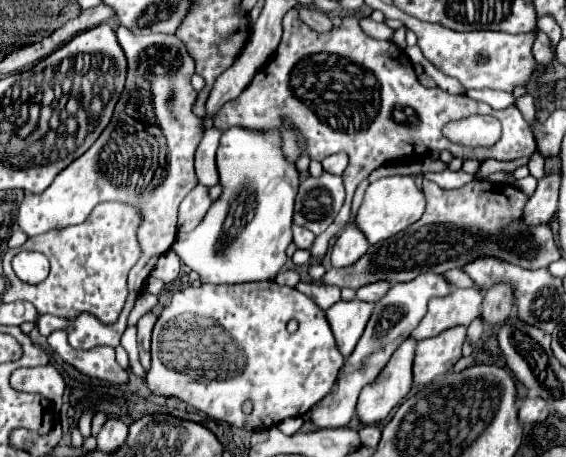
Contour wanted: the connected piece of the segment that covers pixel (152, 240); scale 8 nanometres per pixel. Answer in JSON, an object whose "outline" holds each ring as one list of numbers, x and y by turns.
{"outline":[[125,26,117,28,117,40,127,56,129,74,109,128,103,130,97,142,83,156,61,170,45,192,25,192,17,216,20,229,27,236,37,236,53,228,85,222,91,210,105,200,137,204,145,214,145,220,139,228,143,254,129,272,129,296,117,322,103,324,87,312,81,312,75,318,43,314,37,322,37,328,43,336,48,337,55,330,65,330,69,344,81,350,89,350,99,344,115,348,119,344,119,338,127,328,127,316,133,308,133,302,141,294,159,252,167,252,175,242,177,208,199,184,193,162,195,150,205,134,203,118,193,112,193,104,197,100,197,92,191,86,195,60,189,56,183,40,179,40,175,34,137,36]]}

